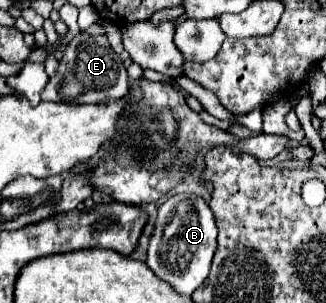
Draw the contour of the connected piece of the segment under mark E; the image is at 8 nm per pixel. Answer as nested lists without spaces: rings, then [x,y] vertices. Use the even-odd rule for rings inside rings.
[[[76,35],[64,49],[58,61],[58,71],[52,75],[42,91],[44,101],[60,101],[72,105],[98,103],[100,99],[120,99],[128,91],[128,75],[122,59],[110,49],[104,35]]]

